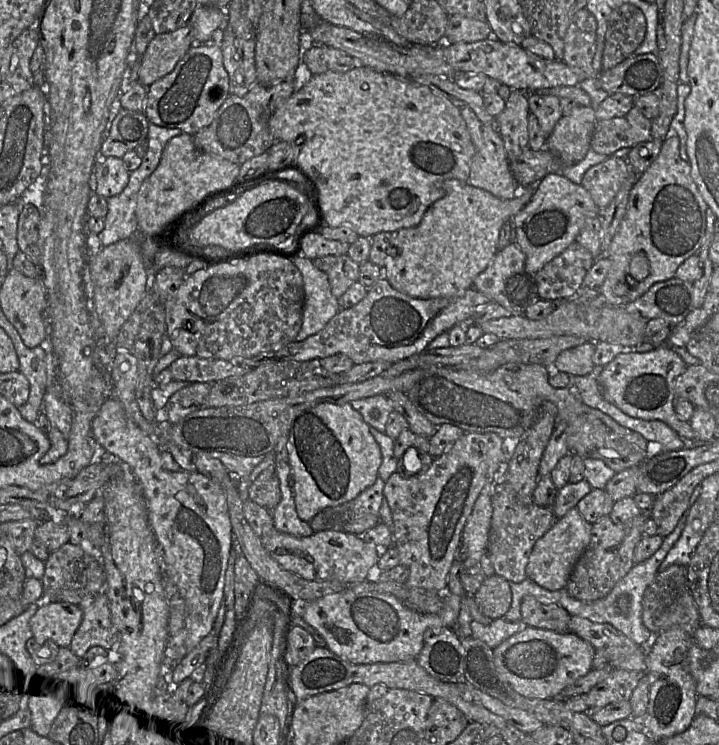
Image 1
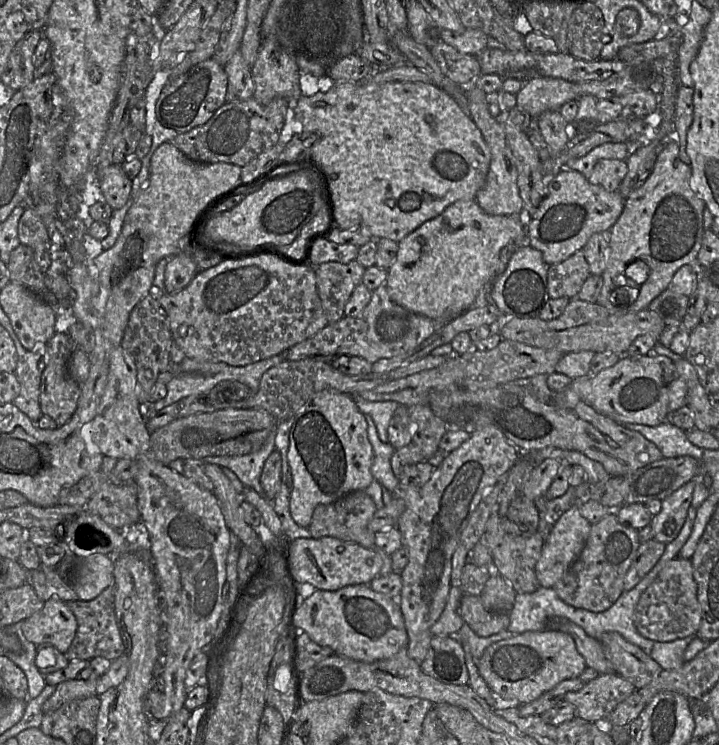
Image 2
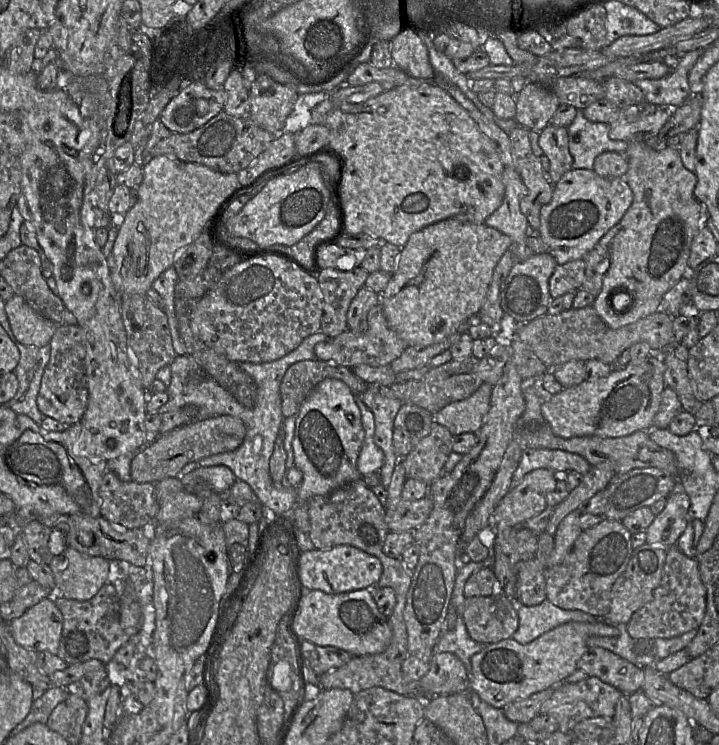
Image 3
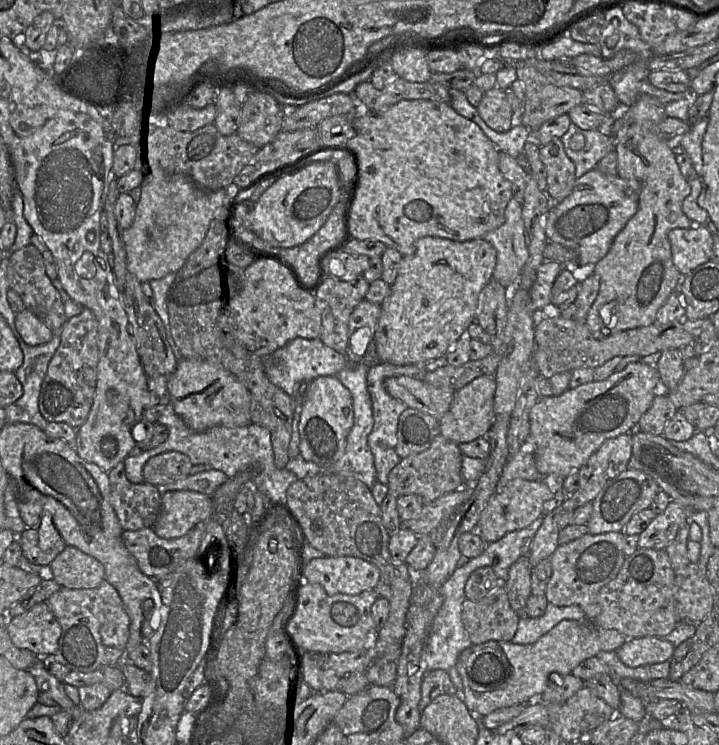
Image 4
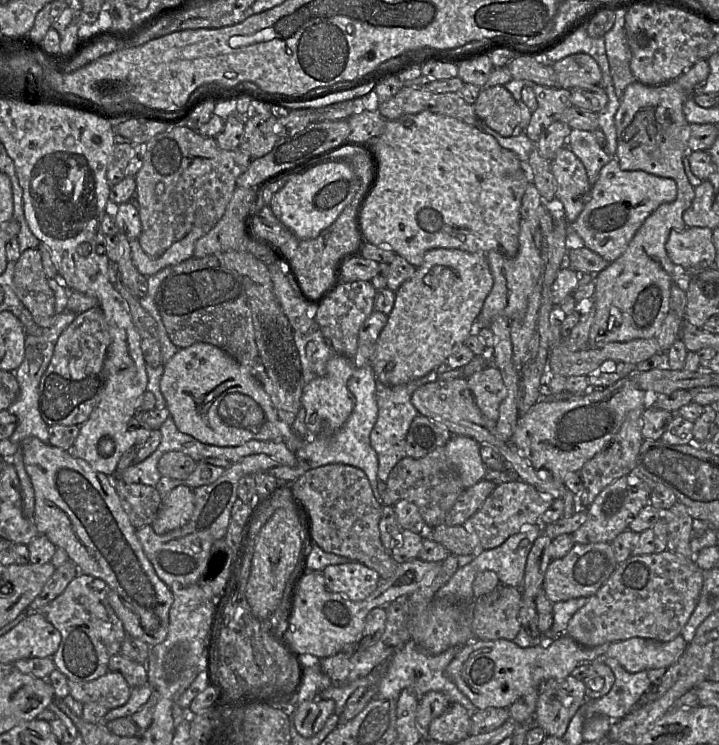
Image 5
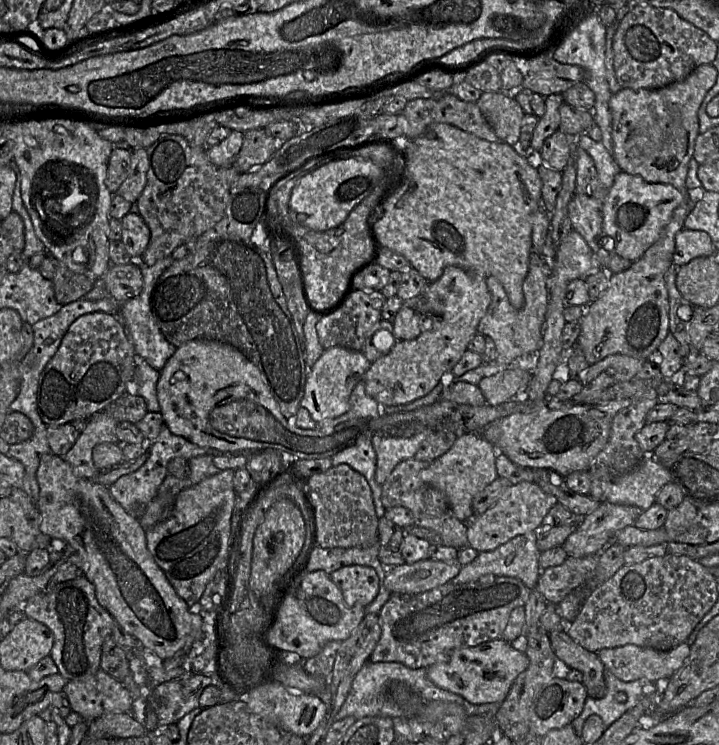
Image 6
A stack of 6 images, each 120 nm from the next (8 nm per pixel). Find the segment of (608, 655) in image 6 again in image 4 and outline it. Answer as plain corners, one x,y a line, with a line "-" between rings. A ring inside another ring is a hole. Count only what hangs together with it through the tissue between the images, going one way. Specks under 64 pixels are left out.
645,636
627,639
616,651
619,659
626,666
636,668
670,661
675,646
660,637

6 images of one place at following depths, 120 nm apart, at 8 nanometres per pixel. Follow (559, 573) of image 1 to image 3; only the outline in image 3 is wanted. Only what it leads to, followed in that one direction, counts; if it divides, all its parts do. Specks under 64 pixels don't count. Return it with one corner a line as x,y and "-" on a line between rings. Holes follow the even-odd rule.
573,511
566,515
559,523
554,534
554,548
547,561
545,569
551,568
565,558
572,549
576,539
582,532
579,525
579,511

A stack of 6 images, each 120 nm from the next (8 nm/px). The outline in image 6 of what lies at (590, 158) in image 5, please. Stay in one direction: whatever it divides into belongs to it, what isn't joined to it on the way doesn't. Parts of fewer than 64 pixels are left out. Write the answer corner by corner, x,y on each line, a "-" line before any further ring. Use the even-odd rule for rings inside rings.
587,133
578,136
578,145
593,158
599,180
607,189
610,189
615,176
622,171
613,155
608,152
601,141
594,141

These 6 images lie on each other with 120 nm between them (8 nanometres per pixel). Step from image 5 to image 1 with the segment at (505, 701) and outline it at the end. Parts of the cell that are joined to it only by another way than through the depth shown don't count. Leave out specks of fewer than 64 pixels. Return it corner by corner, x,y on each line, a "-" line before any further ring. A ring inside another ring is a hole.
524,626
493,648
493,661
499,677
527,698
557,698
561,691
592,669
595,648
577,635

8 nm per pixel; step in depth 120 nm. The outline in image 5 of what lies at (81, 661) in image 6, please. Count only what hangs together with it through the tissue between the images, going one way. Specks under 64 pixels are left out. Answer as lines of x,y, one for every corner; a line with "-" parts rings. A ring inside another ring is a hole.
79,574
57,598
36,611
60,632
61,642
52,659
56,668
71,681
89,682
103,676
109,671
110,658
120,653
126,632
121,620
111,608
107,594
108,586
103,580

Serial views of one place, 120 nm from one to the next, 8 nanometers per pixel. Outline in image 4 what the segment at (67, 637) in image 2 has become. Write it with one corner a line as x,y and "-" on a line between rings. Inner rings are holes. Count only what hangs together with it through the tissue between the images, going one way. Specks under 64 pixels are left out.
46,603
8,619
8,635
15,647
38,657
54,656
61,636
61,627

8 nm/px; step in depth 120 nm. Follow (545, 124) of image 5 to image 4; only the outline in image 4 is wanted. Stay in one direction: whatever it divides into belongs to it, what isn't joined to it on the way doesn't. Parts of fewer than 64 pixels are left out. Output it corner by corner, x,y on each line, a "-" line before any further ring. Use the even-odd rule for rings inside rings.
531,66
515,69
517,79
525,84
526,90
522,124
531,132
582,104
582,91
556,86

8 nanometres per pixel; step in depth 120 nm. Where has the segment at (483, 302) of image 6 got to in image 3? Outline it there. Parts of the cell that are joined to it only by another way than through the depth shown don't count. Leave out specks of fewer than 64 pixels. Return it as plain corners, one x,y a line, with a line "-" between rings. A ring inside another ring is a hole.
448,218
430,224
410,235
401,248
396,270
386,288
379,294
380,305
389,327
407,347
424,348
451,335
459,335
466,323
477,316
501,256
510,249
511,239
484,223

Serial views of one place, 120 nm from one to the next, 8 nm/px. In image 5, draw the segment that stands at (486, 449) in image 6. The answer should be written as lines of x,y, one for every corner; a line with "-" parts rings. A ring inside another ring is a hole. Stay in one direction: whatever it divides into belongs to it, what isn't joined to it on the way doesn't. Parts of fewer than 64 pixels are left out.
452,436
445,445
445,453
457,468
464,488
484,480
488,467
482,461
480,444
468,436

